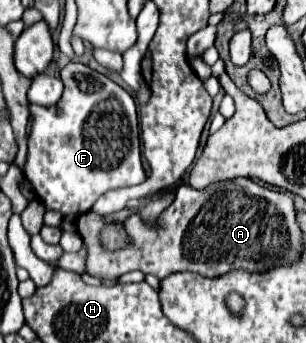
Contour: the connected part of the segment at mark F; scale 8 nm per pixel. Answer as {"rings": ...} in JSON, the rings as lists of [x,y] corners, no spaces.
{"rings":[[[68,62],[62,70],[64,94],[54,106],[30,104],[30,134],[24,176],[32,184],[36,198],[42,204],[94,204],[108,190],[142,184],[146,172],[140,156],[140,132],[134,98],[112,82],[108,76],[78,64]]]}

